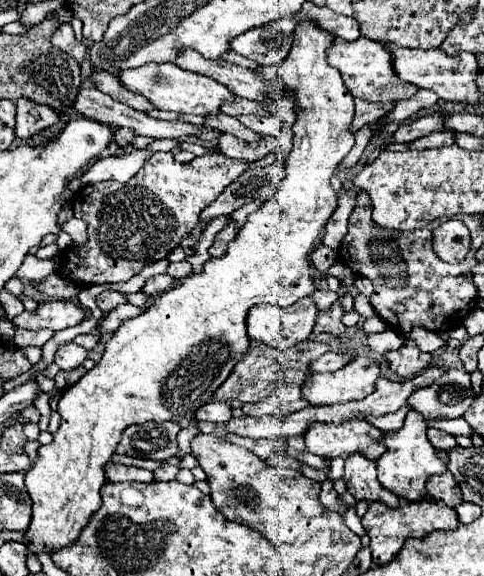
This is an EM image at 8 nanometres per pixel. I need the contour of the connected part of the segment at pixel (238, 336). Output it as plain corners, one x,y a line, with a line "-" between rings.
302,21
298,23
296,27
296,35
294,35
294,45
290,49
290,55
280,63
280,79
284,81
284,85
294,93
294,99
296,99
296,107
294,107
294,113
296,113
296,123
292,127
294,131
294,141
292,141
292,151
286,159
286,179
278,191
278,197
266,201
258,211
254,211
252,215
248,215
248,221
246,225
238,231
236,239
230,243
230,247
226,249
226,255
220,257
220,259
210,259
204,267
204,271
200,275
188,275
178,287
172,287
170,291
162,293
154,305
150,305
144,313
140,313
138,317
134,319
126,319
126,323
122,323
118,327
118,331
106,341
106,349
104,349
104,355
102,359
96,363
94,369
90,369
84,377
80,377
74,385
70,385
64,393
64,397
60,399
58,403
58,413
60,413
60,427
58,431
52,435
52,443
50,445
40,445
38,449
38,461
30,467
30,471
26,473
26,489
28,489
28,495
32,499
32,523
26,531
26,555
38,555
38,553
56,553
72,543
76,543
76,539
80,537
82,529
88,525
90,517
94,511
98,511
98,507
102,505
100,503
100,489
102,485
106,483
106,477
104,477
104,465
110,461
118,441
120,441
120,435
124,433
126,427
130,425
136,425
136,423
146,423
146,421
176,421
180,423
182,427
186,427
192,419
194,419
194,413
198,407
206,405
210,395
228,379
230,371
234,369
234,365
246,355
248,351
248,345
250,345
250,339
246,335
246,315
248,315
248,309
258,305
258,303
264,303
264,305
280,305
280,307
290,307
296,303
296,299
302,299
302,297
310,297
314,291
316,291
316,285
312,281
312,275
310,275
310,251
314,249
314,241
316,237
320,237
320,233
324,231
324,225
328,223
330,215
336,211
336,193
334,189
330,187
330,177
336,169
336,165
350,153
350,149
354,147
354,133
352,133
352,119
354,119
354,97
348,95
344,83
342,83
342,77
338,75
338,69
330,67
326,63
326,49
332,45
332,39
334,35
330,35
328,31
322,31
318,29
314,23
310,21

